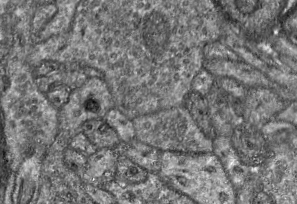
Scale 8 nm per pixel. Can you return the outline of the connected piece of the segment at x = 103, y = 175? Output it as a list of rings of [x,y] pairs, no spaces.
[[[112,148],[97,149],[88,156],[87,163],[81,173],[77,173],[83,184],[102,187],[115,179],[119,150]]]

